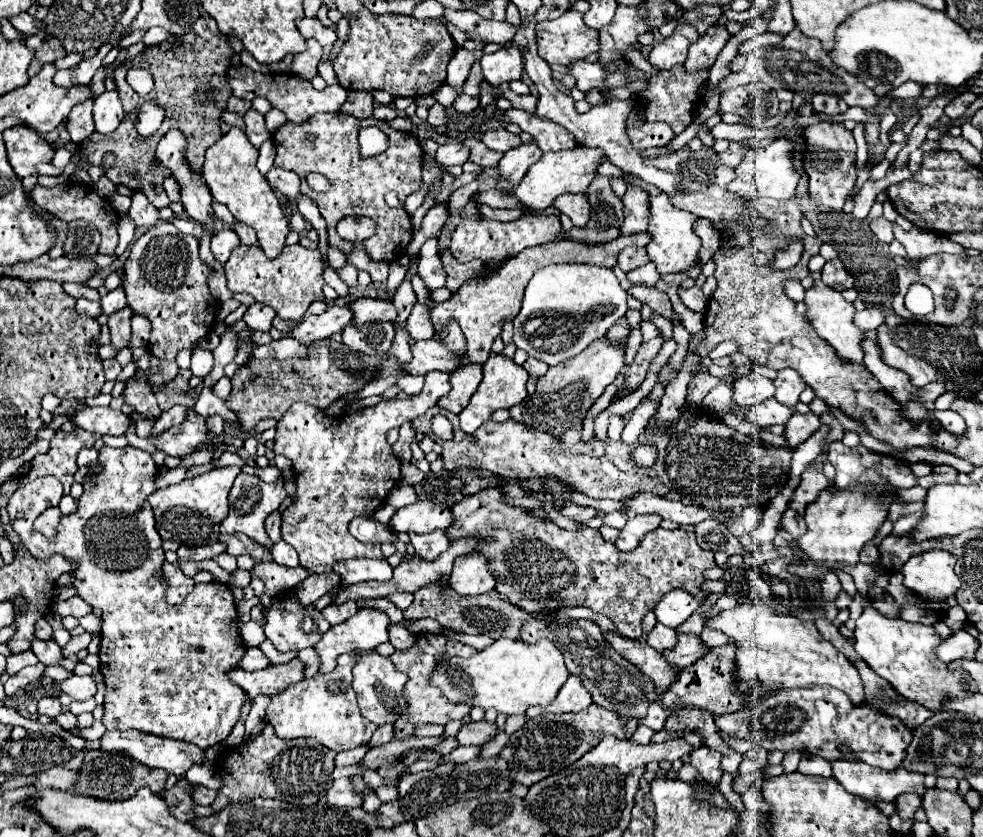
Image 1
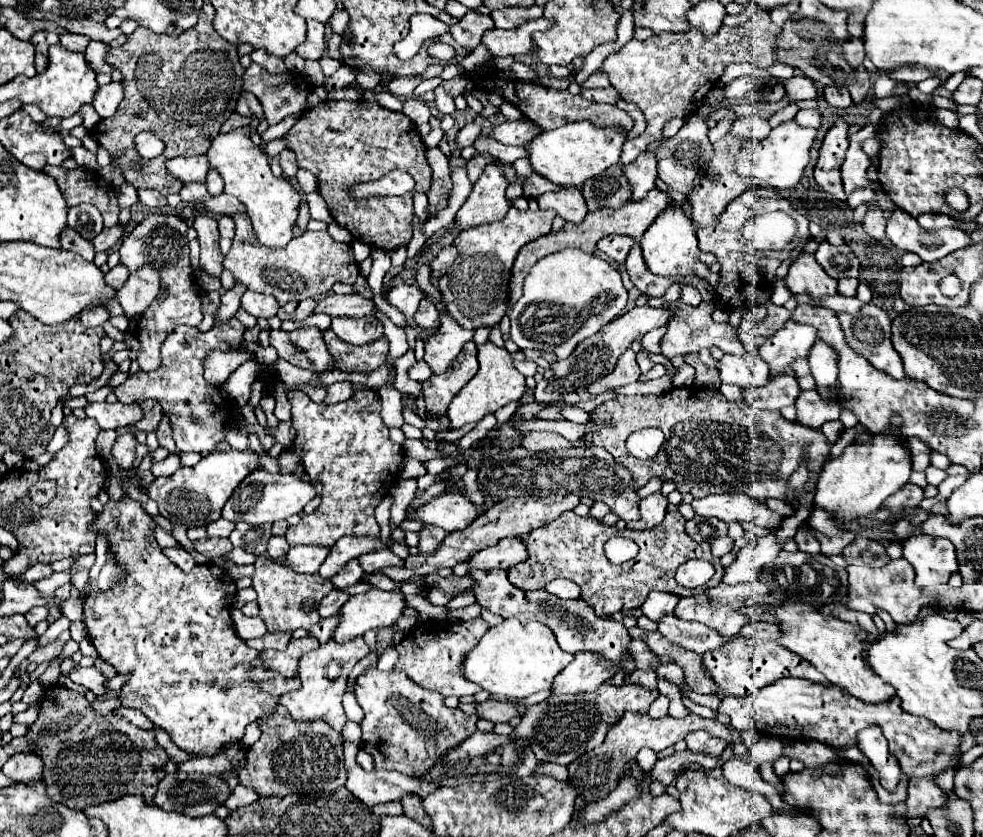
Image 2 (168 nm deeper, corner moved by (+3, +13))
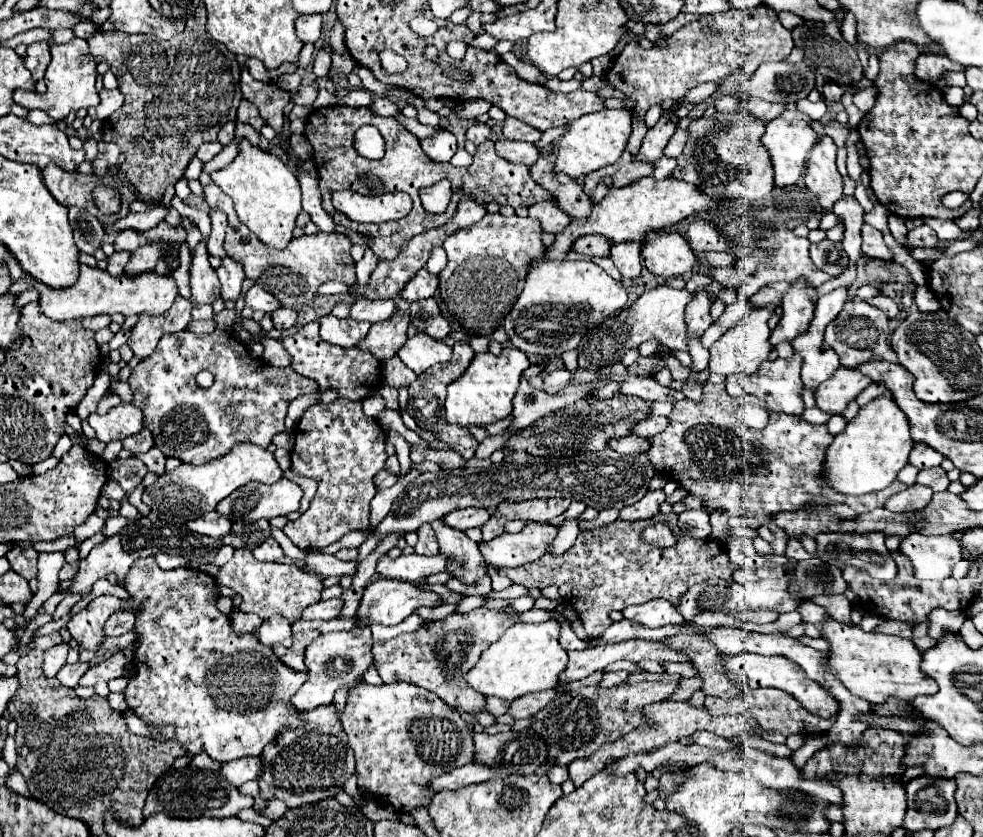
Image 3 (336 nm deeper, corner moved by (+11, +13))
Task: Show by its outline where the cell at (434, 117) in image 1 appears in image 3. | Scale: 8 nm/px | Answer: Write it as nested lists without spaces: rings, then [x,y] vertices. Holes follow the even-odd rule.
[[[375,96],[373,102],[369,104],[369,110],[375,114],[375,116],[397,116],[401,112],[401,108],[397,108],[389,98],[385,96]]]

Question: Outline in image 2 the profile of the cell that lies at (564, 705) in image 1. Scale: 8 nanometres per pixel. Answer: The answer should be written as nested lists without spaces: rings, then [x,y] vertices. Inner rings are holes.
[[[579,652],[575,654],[575,660],[557,674],[551,692],[553,694],[593,692],[613,676],[613,666],[615,664],[611,662],[599,662],[595,654]]]

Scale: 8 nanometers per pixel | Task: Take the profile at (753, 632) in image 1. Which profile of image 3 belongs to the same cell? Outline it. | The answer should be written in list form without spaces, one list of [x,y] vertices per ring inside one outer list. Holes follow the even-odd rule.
[[[837,620],[825,622],[823,638],[831,644],[827,670],[833,672],[851,694],[867,700],[869,704],[883,704],[887,698],[913,702],[917,696],[935,694],[939,690],[935,680],[921,672],[919,664],[923,652],[915,648],[911,638],[863,632],[857,626],[839,624]]]

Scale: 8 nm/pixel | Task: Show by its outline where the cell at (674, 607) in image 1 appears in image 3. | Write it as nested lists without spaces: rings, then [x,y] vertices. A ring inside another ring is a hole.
[[[653,600],[653,602],[629,606],[623,610],[623,616],[645,628],[661,628],[665,624],[683,622],[683,616],[677,614],[675,606],[665,600]]]

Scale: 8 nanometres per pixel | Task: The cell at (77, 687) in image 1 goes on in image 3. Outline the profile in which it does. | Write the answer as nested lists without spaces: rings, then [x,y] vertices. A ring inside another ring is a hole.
[[[117,652],[115,656],[111,656],[109,660],[93,666],[87,670],[87,674],[79,680],[81,686],[95,686],[97,680],[113,680],[113,678],[121,678],[125,670],[125,654]]]

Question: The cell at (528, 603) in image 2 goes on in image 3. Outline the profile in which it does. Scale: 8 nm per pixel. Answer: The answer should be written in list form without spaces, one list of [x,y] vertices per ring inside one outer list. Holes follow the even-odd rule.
[[[443,520],[431,522],[431,528],[437,534],[441,554],[449,554],[449,558],[453,558],[453,570],[449,570],[451,576],[471,584],[487,574],[479,546],[473,540],[469,540],[465,532],[449,528]],[[461,562],[465,562],[467,570],[461,570]]]

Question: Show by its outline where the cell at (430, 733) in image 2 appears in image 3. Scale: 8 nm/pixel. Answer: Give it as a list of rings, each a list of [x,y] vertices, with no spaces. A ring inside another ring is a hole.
[[[361,682],[361,686],[349,690],[341,724],[343,730],[347,732],[349,746],[355,752],[357,786],[375,796],[377,800],[393,806],[397,812],[411,812],[421,806],[427,808],[431,798],[435,796],[435,790],[429,788],[431,780],[447,774],[453,768],[461,768],[473,762],[475,756],[473,732],[469,730],[461,714],[445,706],[445,702],[441,702],[437,694],[407,682],[381,684],[381,686]]]

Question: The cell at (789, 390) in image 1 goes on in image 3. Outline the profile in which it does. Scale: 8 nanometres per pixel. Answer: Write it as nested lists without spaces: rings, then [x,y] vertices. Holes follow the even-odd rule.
[[[797,280],[791,284],[787,294],[783,296],[783,318],[779,326],[771,334],[773,346],[785,340],[793,340],[799,332],[807,330],[813,320],[813,302],[807,296],[807,288],[811,284],[805,280]]]

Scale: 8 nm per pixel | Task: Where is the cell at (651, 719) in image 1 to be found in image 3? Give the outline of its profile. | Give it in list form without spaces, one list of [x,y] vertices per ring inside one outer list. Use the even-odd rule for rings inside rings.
[[[605,672],[603,674],[603,678],[601,678],[601,686],[605,686],[605,688],[611,688],[611,686],[619,686],[619,684],[623,684],[625,680],[627,680],[627,672]]]

